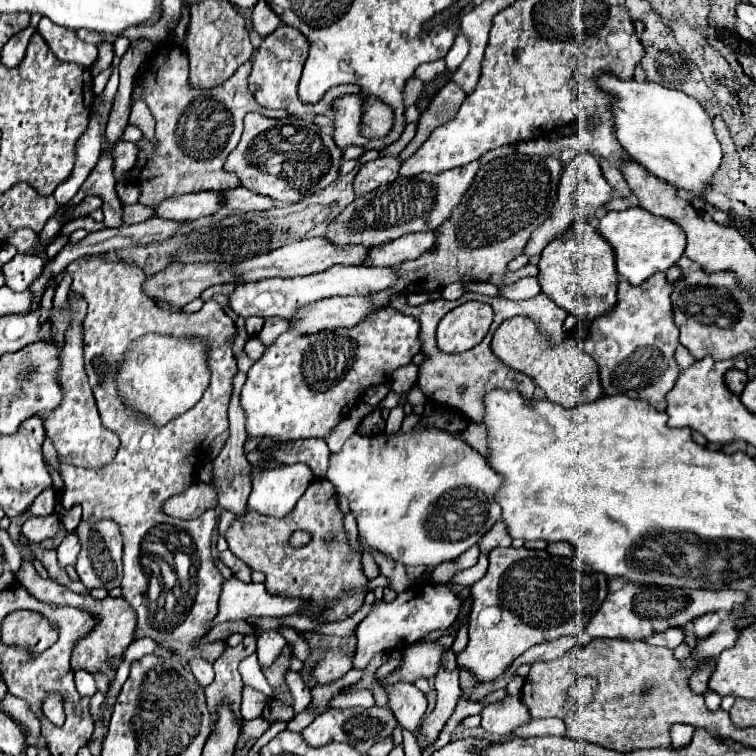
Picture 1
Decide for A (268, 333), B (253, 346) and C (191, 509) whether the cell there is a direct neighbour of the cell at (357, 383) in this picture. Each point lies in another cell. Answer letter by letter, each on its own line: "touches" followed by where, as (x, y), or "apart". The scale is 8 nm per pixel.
A: touches (278, 337)
B: touches (262, 355)
C: apart

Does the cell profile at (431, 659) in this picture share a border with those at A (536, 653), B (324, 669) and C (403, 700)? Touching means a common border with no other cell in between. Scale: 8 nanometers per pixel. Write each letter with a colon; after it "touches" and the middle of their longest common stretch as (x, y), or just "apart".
A: apart
B: apart
C: touches (398, 681)

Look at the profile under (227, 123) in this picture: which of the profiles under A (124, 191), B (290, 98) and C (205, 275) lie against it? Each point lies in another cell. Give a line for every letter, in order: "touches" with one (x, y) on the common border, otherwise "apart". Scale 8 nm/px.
A: touches (138, 187)
B: touches (254, 97)
C: apart

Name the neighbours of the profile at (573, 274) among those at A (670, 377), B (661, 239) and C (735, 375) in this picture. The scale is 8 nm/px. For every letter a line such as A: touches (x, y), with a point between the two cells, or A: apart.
A: touches (614, 303)
B: touches (611, 247)
C: apart

